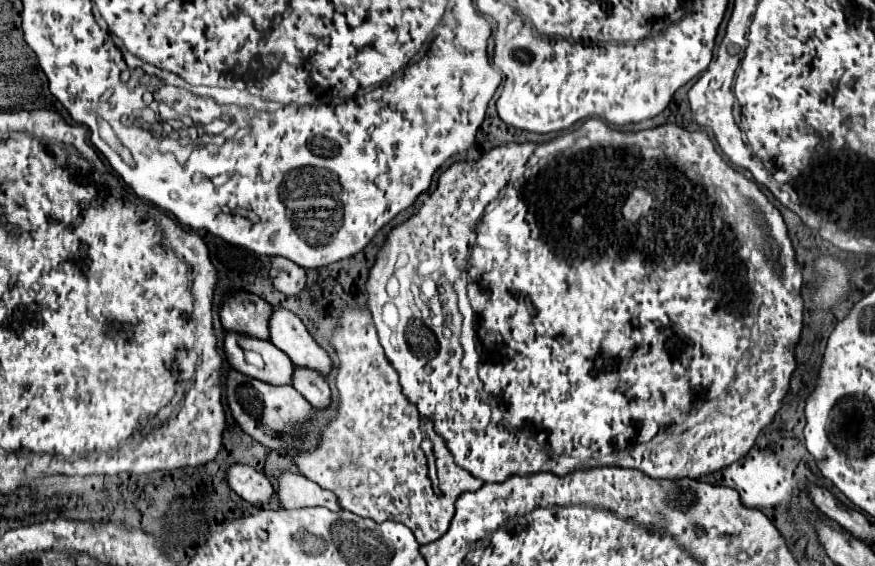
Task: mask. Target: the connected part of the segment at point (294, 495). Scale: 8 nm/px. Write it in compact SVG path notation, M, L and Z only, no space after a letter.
M279 473L277 475L277 497L283 509L299 509L299 507L327 507L331 511L341 509L337 505L337 497L331 491L321 489L317 483L305 479L299 473Z

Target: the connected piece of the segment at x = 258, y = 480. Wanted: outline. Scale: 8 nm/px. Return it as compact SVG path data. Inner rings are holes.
M231 465L225 477L229 487L249 503L267 503L273 495L271 481L265 477L265 473L259 473L249 465Z

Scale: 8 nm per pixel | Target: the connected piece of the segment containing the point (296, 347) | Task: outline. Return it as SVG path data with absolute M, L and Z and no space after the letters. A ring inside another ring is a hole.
M273 307L269 317L269 335L287 357L299 367L313 367L327 375L331 369L329 355L313 341L301 319L285 307Z

